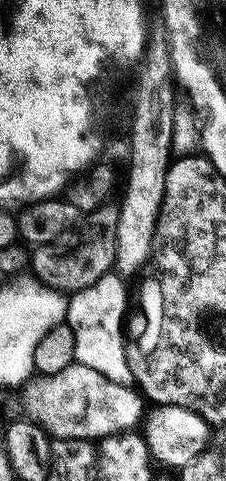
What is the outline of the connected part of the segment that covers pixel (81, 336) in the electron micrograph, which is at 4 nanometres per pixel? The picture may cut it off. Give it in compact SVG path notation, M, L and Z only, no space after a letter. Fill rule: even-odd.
M109 273L100 277L95 284L88 285L82 291L75 291L69 296L66 305L65 322L69 323L76 349L74 358L77 362L88 365L88 369L96 369L108 381L116 381L125 387L134 383L131 356L126 356L126 343L122 340L122 318L126 315L127 280L117 273Z

